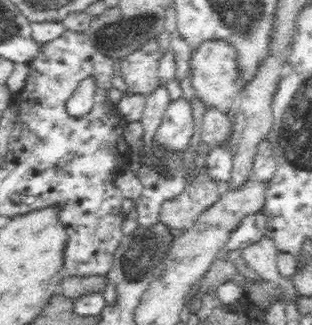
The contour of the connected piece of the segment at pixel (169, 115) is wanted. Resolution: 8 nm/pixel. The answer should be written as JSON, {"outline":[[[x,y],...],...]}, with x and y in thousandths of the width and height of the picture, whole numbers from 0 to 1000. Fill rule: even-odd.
{"outline":[[[587,298],[548,311],[519,357],[519,382],[497,403],[494,443],[516,446],[519,462],[587,474],[609,455],[625,382],[612,323]]]}

